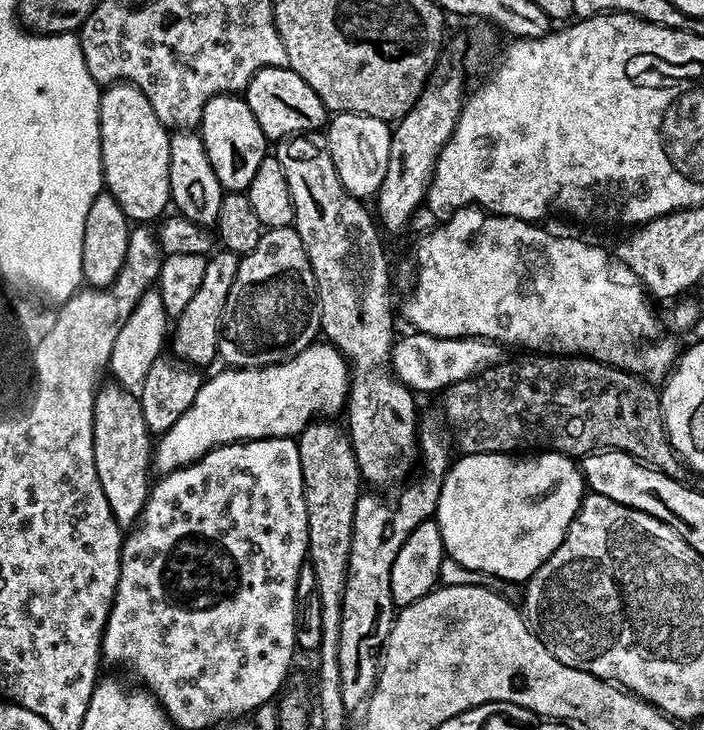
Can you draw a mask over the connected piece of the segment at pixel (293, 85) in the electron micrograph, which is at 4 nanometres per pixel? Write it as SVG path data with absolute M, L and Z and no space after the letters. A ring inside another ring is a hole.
M287 66L263 68L250 78L246 99L258 126L269 141L283 140L285 136L298 136L305 132L323 129L326 124L326 109L322 98L298 78L298 74Z

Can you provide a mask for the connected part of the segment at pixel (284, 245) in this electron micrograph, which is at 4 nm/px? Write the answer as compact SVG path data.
M295 227L269 228L254 250L240 256L238 274L220 320L219 359L233 368L280 364L321 335L316 279Z

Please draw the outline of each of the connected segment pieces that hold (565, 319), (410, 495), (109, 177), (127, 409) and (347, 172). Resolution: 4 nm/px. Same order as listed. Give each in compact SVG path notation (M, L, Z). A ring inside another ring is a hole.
M469 206L457 208L443 221L441 228L433 230L429 236L420 240L416 248L416 289L412 292L412 300L404 304L404 316L412 323L411 327L418 332L442 338L458 338L459 336L480 336L484 340L495 340L505 346L511 344L553 344L553 349L563 350L568 354L583 354L593 360L601 360L603 364L611 364L614 368L623 368L626 372L634 372L641 378L652 382L660 382L672 371L678 359L678 347L672 336L664 333L656 312L652 309L653 301L643 284L629 268L614 262L600 248L587 244L584 240L575 240L572 236L555 236L552 232L540 228L539 223L519 220L513 216L489 214L483 208Z
M421 415L418 420L418 452L422 457L424 473L404 486L409 488L399 489L401 492L396 504L387 504L368 494L361 494L358 498L350 538L348 577L342 594L342 624L338 634L338 670L342 674L342 702L345 709L359 709L367 705L376 688L382 649L388 641L397 611L390 594L390 569L394 567L394 558L398 558L398 550L402 550L402 542L410 538L410 530L414 530L414 526L423 520L435 517L442 482L454 460L451 451L450 432L443 419L439 415Z
M109 84L100 93L100 161L104 188L132 222L159 221L169 207L170 132L154 114L154 106L132 84Z
M115 382L101 387L94 402L94 466L98 470L98 482L102 482L102 494L110 502L110 510L120 523L121 529L128 530L140 519L140 512L146 506L150 491L148 472L152 468L154 436L148 431L146 418L142 418L142 406L135 391L121 388Z
M338 112L327 121L326 135L330 158L334 158L334 170L338 170L338 178L342 186L354 197L375 197L382 186L384 174L386 174L387 158L390 153L390 144L393 129L387 123L378 118L370 118L366 114L357 112Z

